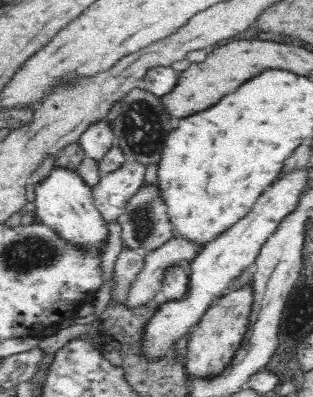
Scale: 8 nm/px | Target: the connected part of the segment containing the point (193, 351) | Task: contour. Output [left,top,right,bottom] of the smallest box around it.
[185,282,254,375]

